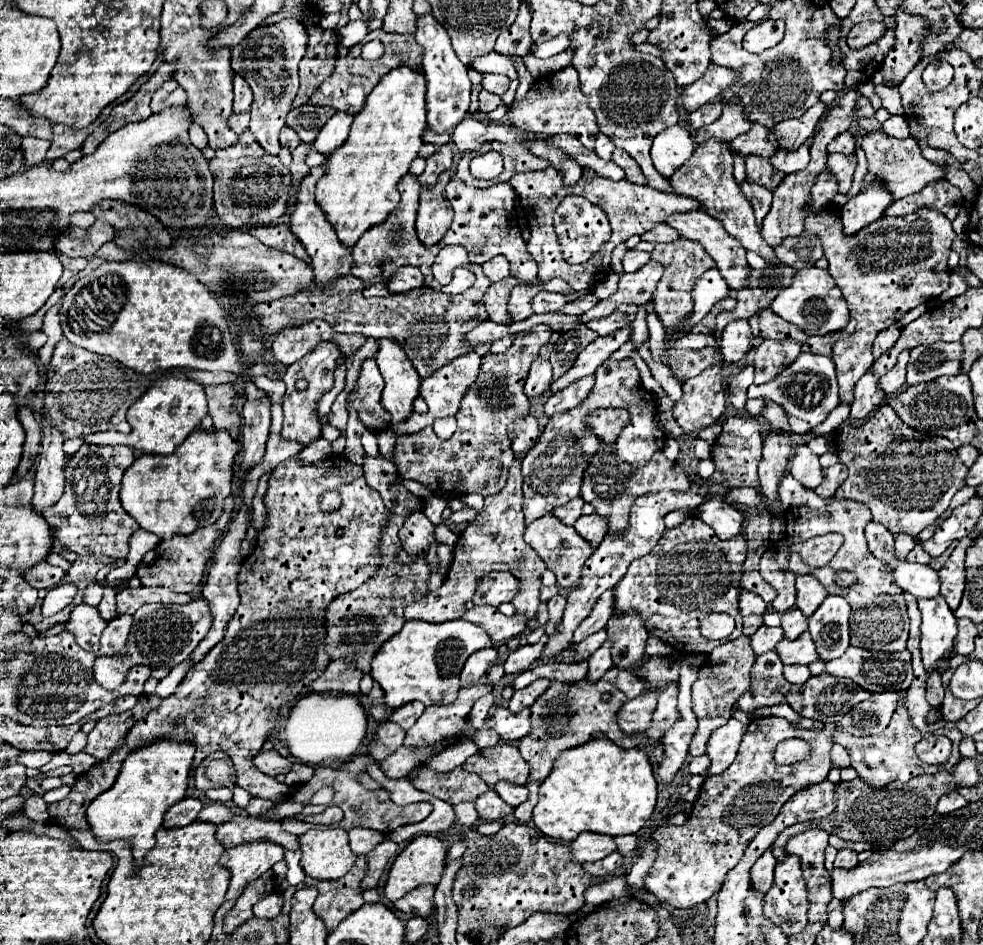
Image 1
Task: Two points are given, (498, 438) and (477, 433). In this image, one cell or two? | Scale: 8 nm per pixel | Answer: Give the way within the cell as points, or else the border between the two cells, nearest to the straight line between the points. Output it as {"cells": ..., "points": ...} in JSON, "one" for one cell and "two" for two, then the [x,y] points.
{"cells":"one","points":[[488,437]]}

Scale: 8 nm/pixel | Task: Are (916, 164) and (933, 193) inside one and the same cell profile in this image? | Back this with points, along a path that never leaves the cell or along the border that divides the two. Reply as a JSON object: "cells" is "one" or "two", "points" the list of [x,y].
{"cells":"two","points":[[895,199],[905,198],[910,194],[920,192],[922,188],[932,184],[932,182],[945,179]]}

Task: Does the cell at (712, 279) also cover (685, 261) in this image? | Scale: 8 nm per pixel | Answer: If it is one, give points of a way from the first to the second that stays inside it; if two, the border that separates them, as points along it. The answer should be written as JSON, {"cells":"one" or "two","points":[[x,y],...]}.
{"cells":"two","points":[[675,332],[675,329],[682,326],[692,315],[694,303],[691,291],[697,277],[716,266]]}

